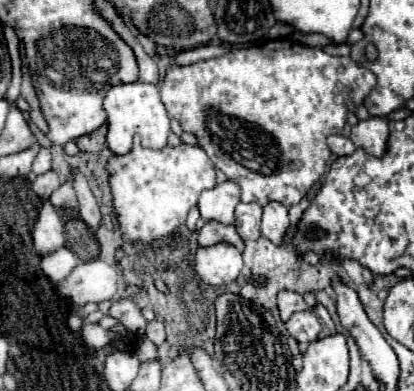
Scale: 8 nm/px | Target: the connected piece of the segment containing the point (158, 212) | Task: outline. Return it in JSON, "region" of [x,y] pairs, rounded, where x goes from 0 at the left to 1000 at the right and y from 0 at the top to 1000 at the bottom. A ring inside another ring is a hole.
{"region":[[[321,366],[321,386],[307,396],[278,396],[263,412],[258,437],[268,448],[273,524],[287,555],[292,596],[321,621],[365,621],[428,591],[428,581],[447,570],[457,535],[476,524],[486,488],[519,478],[519,427],[510,407],[495,386],[486,386],[486,376],[447,366],[399,376],[389,386]]]}

